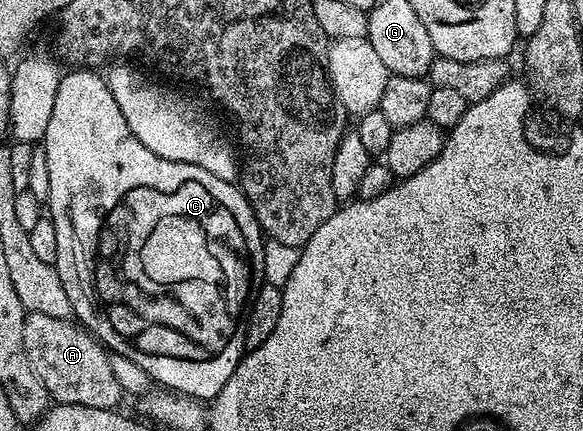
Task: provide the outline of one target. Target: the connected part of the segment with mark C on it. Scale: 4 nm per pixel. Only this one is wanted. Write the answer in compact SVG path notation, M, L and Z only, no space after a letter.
M76 67L68 72L61 76L58 95L54 98L54 111L50 115L50 127L46 127L42 148L46 151L46 163L50 170L46 213L52 218L54 231L58 231L58 255L55 266L66 287L66 295L70 295L75 320L113 354L138 363L138 367L146 371L149 379L155 384L156 381L160 384L157 386L176 395L193 399L216 397L218 391L226 387L230 375L234 375L245 352L246 310L264 281L262 255L266 238L256 222L252 205L233 182L218 179L218 175L210 175L210 171L194 163L162 159L154 155L150 147L142 147L142 143L138 143L138 139L130 131L118 103L114 103L114 95L110 95L107 80L101 74L100 77L96 74L99 72L88 67Z

